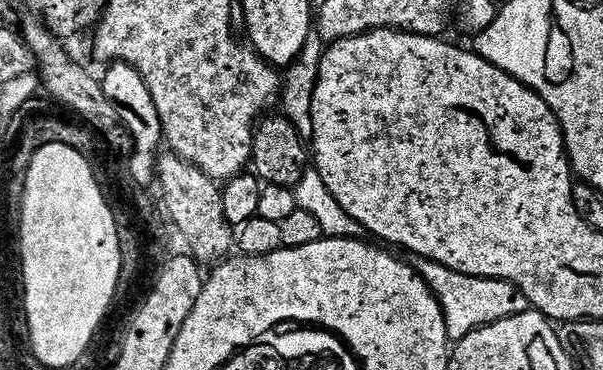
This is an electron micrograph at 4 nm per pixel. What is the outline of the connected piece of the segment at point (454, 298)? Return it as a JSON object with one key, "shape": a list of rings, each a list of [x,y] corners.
{"shape":[[[428,262],[422,263],[420,266],[422,268],[419,268],[419,275],[425,281],[425,285],[429,288],[432,299],[441,313],[443,332],[446,337],[450,336],[450,341],[462,340],[464,336],[471,334],[477,328],[494,324],[503,318],[518,316],[521,312],[530,311],[530,306],[521,292],[502,280],[464,276],[445,266]]]}

